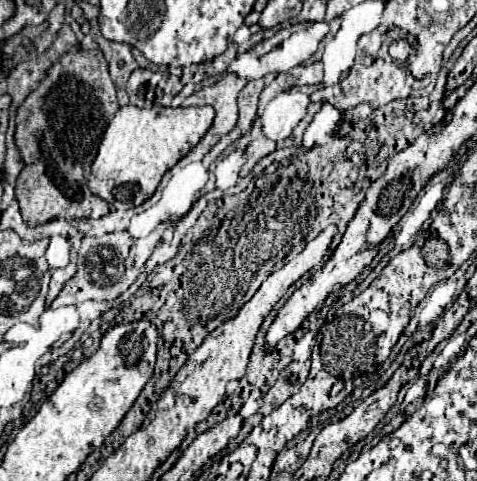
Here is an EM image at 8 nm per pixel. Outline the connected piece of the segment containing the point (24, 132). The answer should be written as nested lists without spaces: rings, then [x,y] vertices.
[[[98,49],[64,53],[18,107],[14,141],[24,169],[16,181],[16,201],[28,227],[50,219],[100,219],[108,213],[108,203],[88,191],[88,169],[116,111],[116,89]]]

